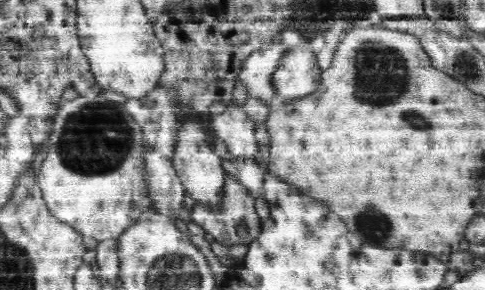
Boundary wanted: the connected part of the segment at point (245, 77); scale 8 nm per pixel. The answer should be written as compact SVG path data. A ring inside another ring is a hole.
M274 44L273 47L262 48L244 57L239 67L239 85L248 96L260 98L268 107L272 99L278 96L273 74L286 50L287 44Z

